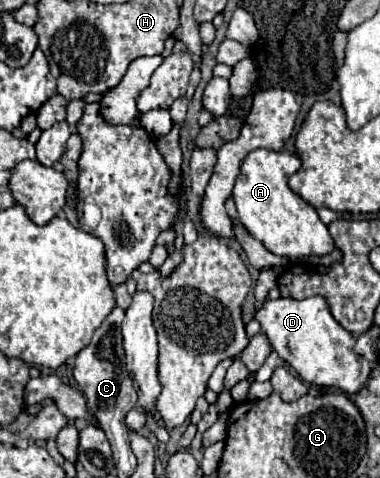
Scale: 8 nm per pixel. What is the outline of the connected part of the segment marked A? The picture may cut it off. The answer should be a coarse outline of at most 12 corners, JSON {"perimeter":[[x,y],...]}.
{"perimeter":[[256,149],[232,191],[242,225],[288,259],[334,249],[288,187],[294,153]]}

